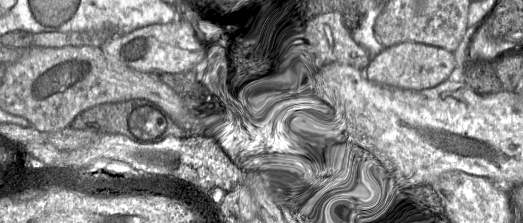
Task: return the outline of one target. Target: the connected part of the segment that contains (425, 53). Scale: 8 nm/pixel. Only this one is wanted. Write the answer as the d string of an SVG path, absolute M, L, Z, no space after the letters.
M405 42L383 50L365 68L365 78L374 84L413 92L428 91L449 79L456 68L454 55L445 50L415 42Z

